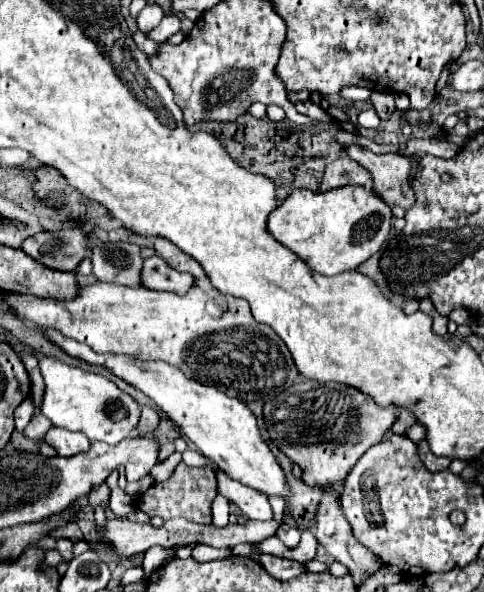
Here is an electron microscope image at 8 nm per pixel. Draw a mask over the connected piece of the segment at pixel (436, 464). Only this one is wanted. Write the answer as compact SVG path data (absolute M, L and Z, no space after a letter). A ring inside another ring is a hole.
M420 441L420 443L418 443L418 455L420 455L422 463L424 463L430 471L444 471L444 469L448 469L448 465L450 465L450 459L432 455L426 441Z

